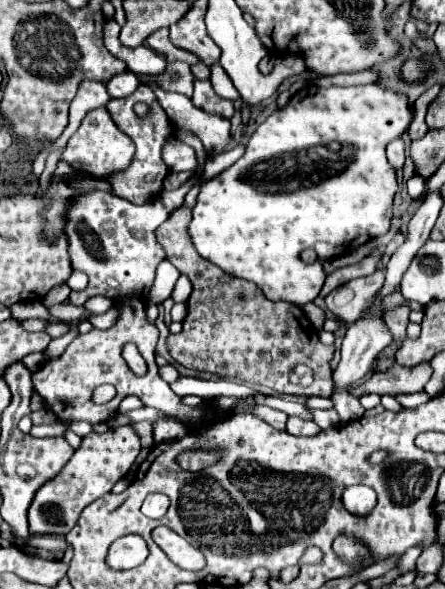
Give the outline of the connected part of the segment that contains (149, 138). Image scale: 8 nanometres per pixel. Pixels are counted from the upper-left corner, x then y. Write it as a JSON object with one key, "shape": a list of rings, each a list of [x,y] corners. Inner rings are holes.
{"shape":[[[140,84],[133,95],[127,95],[123,99],[111,99],[111,103],[107,103],[107,109],[109,109],[109,113],[113,113],[115,123],[119,125],[119,129],[123,129],[123,133],[127,133],[135,141],[135,147],[137,147],[135,161],[131,163],[131,167],[125,169],[123,173],[115,173],[115,177],[111,177],[109,183],[113,185],[113,193],[117,197],[127,199],[127,201],[131,201],[135,205],[143,205],[143,203],[151,201],[153,195],[157,195],[161,191],[161,183],[163,183],[163,179],[167,175],[167,165],[161,159],[161,147],[163,147],[165,137],[171,133],[171,129],[169,129],[171,121],[163,113],[159,102],[153,103],[155,99],[157,98],[152,88],[148,85]],[[139,97],[141,97],[141,101],[137,101]],[[143,101],[145,101],[145,105],[149,105],[149,113],[141,119],[141,117],[133,115],[133,105],[143,103]]]}

